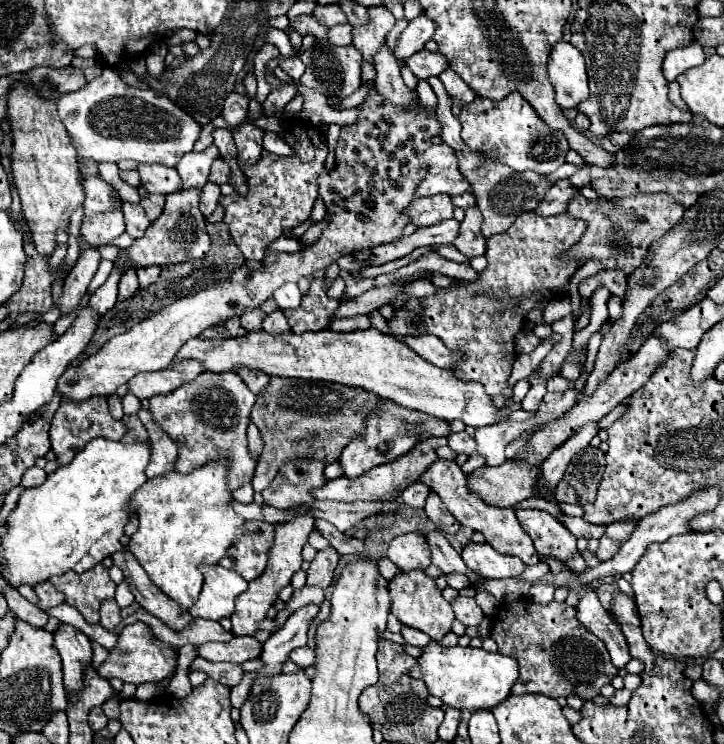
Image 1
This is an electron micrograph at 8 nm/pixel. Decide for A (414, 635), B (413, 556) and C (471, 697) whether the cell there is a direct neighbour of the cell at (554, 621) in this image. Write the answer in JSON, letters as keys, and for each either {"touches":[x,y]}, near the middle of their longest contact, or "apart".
{"A":"apart","B":"apart","C":{"touches":[518,667]}}

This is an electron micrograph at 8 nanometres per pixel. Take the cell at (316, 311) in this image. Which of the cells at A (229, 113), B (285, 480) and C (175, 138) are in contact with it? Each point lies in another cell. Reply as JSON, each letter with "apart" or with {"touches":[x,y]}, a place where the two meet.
{"A":"apart","B":"apart","C":"apart"}

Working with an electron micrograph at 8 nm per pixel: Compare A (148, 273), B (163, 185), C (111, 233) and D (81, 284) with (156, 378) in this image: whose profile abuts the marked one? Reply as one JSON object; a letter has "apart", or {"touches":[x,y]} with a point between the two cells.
{"A":"apart","B":"apart","C":"apart","D":"apart"}

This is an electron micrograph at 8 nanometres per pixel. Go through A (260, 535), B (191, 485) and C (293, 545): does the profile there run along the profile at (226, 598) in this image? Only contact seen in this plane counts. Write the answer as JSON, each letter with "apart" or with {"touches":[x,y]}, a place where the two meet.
{"A":{"touches":[234,571]},"B":{"touches":[203,579]},"C":{"touches":[237,597]}}

